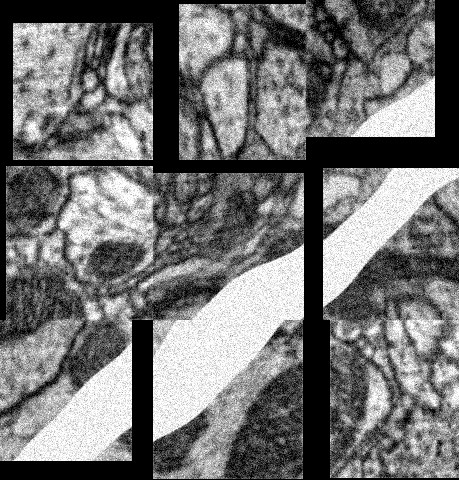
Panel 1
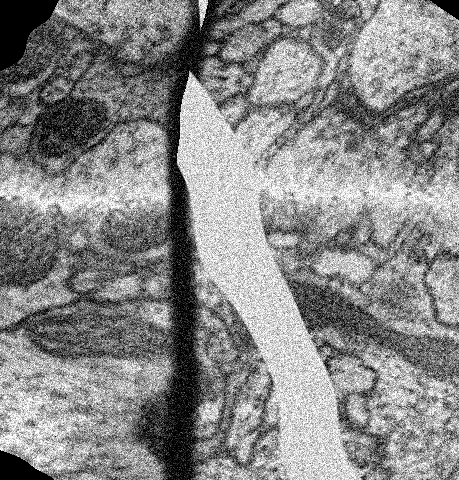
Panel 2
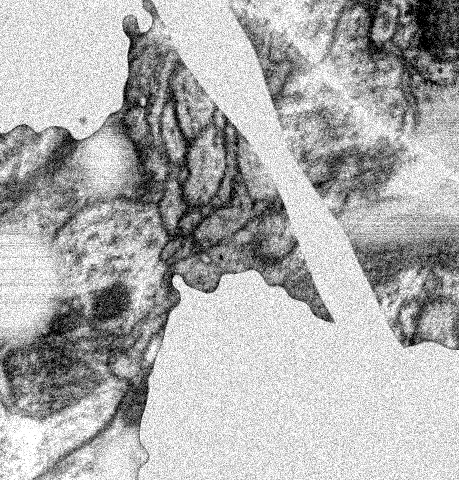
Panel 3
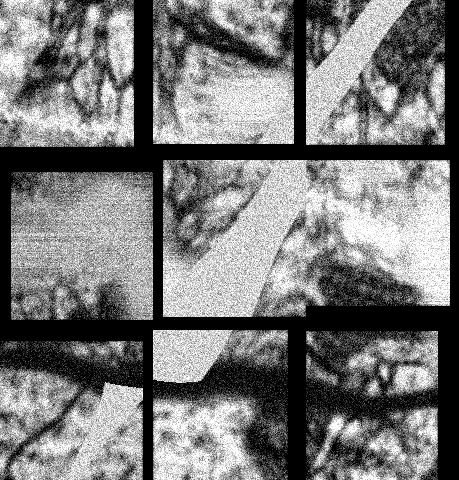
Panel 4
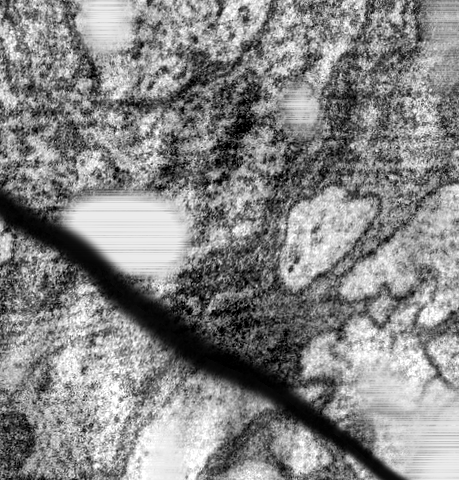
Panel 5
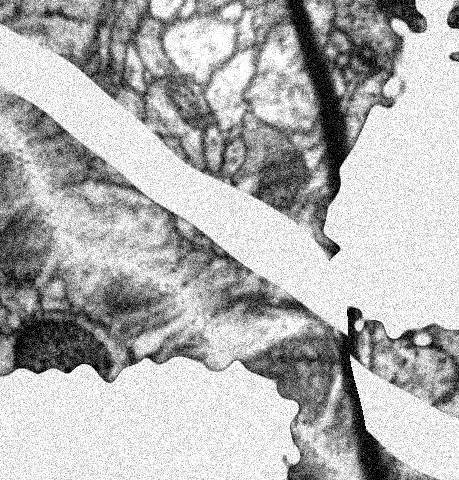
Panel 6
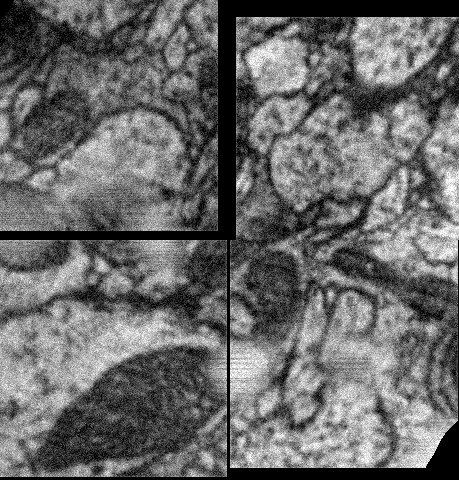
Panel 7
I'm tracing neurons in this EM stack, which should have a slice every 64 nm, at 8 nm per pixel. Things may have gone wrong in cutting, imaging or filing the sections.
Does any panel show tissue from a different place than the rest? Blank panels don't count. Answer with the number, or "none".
5

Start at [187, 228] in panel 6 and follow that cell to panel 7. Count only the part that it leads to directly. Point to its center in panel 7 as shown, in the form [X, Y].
[192, 207]

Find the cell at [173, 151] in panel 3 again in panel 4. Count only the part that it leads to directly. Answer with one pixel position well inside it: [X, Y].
[109, 99]

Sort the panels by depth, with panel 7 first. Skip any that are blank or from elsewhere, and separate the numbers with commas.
7, 6, 1, 2, 4, 3

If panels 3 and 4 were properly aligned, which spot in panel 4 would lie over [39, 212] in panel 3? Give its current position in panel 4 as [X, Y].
[52, 189]

